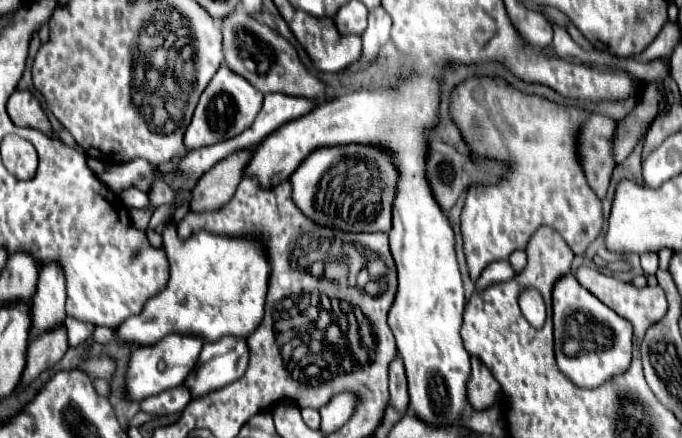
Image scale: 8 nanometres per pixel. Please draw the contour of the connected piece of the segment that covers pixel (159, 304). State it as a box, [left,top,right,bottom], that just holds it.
[117,218,271,344]

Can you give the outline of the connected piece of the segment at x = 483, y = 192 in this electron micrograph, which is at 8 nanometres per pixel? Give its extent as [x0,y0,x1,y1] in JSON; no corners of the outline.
[451,78,601,280]

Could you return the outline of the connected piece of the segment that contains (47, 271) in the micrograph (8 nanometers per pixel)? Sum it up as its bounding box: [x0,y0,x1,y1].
[31,262,65,338]

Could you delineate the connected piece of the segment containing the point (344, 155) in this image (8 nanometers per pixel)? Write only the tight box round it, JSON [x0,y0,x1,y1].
[291,144,397,232]

